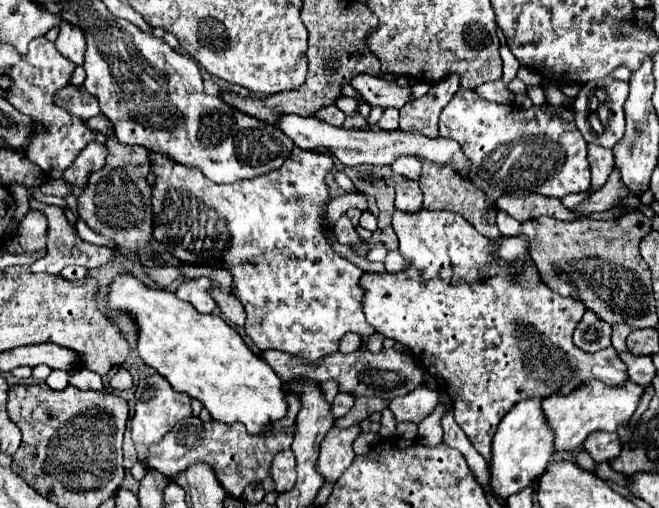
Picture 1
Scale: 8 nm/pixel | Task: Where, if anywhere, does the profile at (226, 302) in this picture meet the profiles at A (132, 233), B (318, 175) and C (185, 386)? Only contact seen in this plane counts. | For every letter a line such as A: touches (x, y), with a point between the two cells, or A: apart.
A: apart
B: touches (242, 306)
C: touches (228, 322)

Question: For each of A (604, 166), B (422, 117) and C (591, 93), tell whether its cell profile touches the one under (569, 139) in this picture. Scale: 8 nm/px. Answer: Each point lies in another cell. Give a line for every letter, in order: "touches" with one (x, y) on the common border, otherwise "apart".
A: touches (589, 167)
B: touches (442, 110)
C: touches (578, 127)

